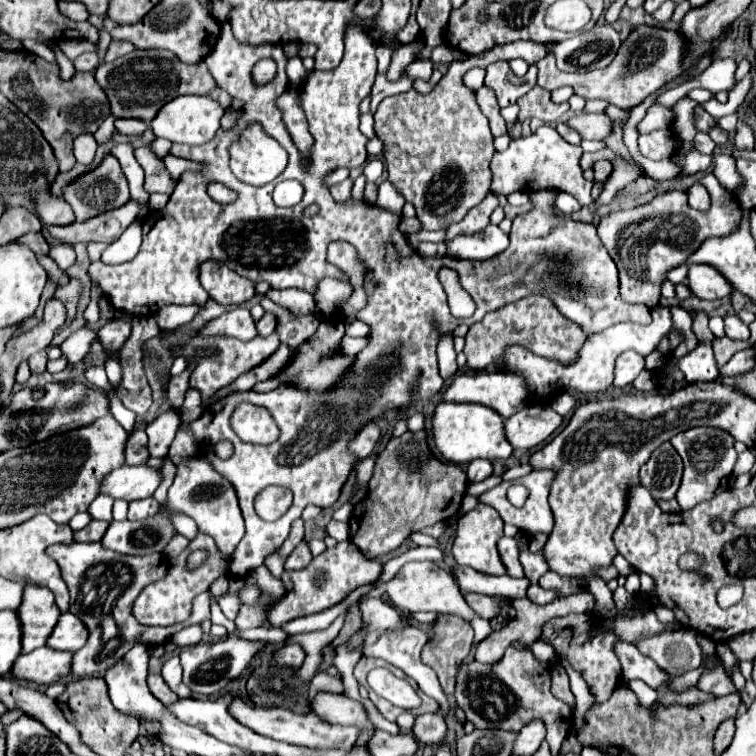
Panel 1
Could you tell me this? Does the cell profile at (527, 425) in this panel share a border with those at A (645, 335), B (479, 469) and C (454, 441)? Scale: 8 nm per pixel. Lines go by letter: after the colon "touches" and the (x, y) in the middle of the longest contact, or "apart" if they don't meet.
A: touches (539, 402)
B: apart
C: touches (504, 435)

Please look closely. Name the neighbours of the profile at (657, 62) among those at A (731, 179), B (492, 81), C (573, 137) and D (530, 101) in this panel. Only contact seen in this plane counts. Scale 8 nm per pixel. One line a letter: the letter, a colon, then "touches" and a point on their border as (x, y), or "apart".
A: apart
B: touches (536, 74)
C: apart
D: touches (543, 87)

